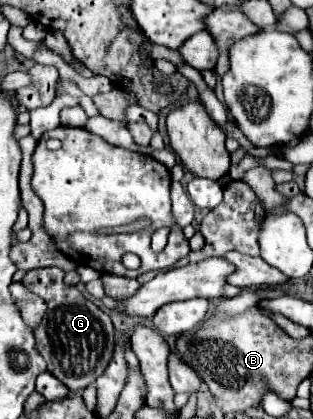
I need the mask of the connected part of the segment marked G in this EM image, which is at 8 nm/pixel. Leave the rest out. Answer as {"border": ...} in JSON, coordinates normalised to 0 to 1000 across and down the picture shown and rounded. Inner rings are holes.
{"border":[[[121,640],[89,644],[70,678],[115,706],[128,706],[153,740],[134,773],[109,783],[115,835],[153,864],[153,888],[173,893],[224,936],[300,916],[300,907],[339,883],[364,845],[364,773],[339,745],[300,721],[268,711],[243,683],[204,678],[204,644]]]}

